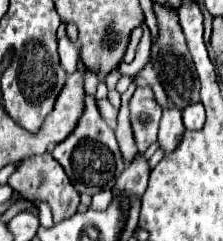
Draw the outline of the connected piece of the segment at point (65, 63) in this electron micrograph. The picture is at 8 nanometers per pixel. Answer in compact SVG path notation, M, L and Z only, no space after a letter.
M62 38L58 42L58 54L60 54L60 66L66 74L76 72L76 62L78 62L78 48L74 42L68 38Z

